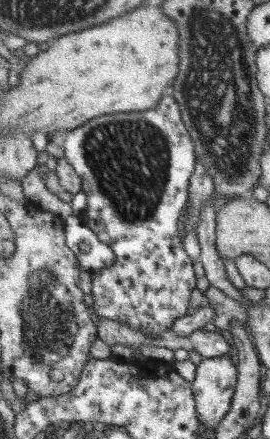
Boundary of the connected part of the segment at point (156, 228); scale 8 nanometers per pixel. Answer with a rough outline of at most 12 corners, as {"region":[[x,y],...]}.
{"region":[[173,97],[65,134],[117,260],[103,319],[159,335],[197,287],[196,144]]}

